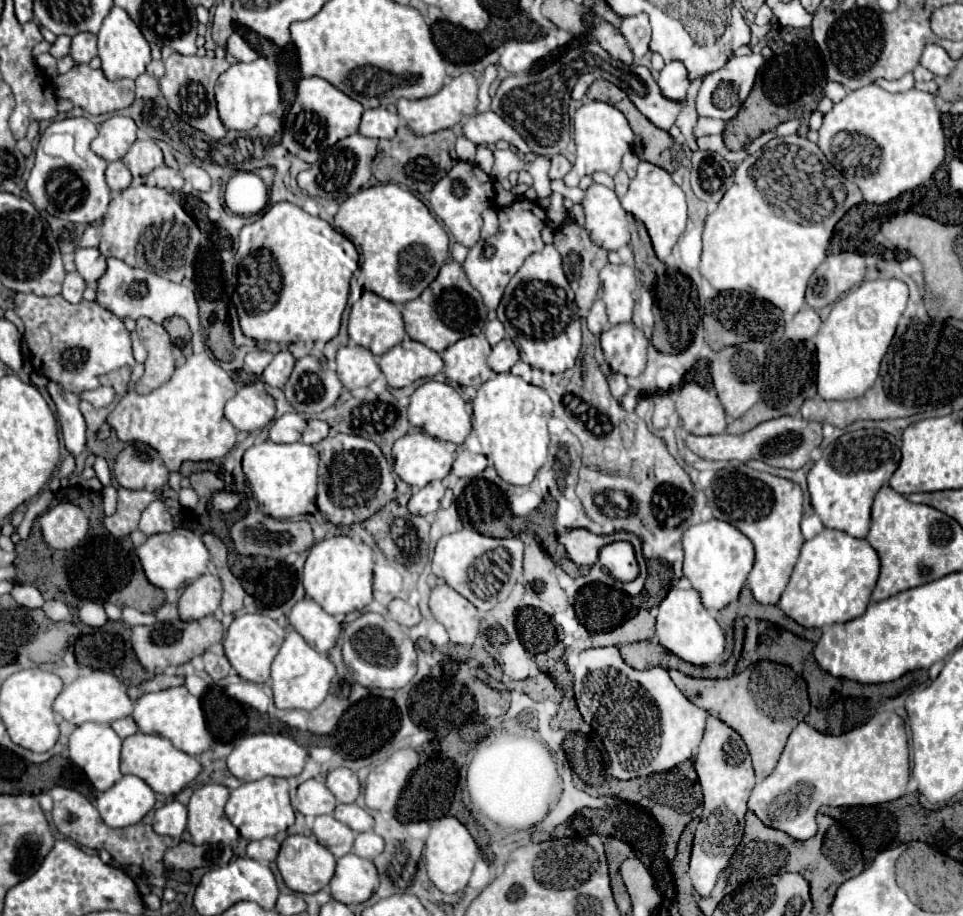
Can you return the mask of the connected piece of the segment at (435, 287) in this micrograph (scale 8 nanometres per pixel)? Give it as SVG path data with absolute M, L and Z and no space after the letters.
M447 261L437 279L413 301L409 301L403 307L403 319L405 319L405 331L411 339L427 345L429 349L443 353L447 345L453 345L455 341L475 335L477 327L481 327L487 319L487 307L483 303L481 293L471 287L463 265L457 261Z

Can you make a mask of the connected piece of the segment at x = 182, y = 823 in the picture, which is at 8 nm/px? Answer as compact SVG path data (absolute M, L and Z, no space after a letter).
M169 801L155 811L153 819L155 833L179 839L185 827L187 827L187 807L181 805L179 801Z

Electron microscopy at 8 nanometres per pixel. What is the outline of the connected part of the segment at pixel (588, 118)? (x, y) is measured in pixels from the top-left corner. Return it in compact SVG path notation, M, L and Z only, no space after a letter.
M587 101L575 111L573 127L577 143L577 161L563 181L569 187L575 187L583 175L591 175L593 171L605 171L613 177L621 169L621 157L633 147L633 131L629 127L627 117L617 107L605 101Z

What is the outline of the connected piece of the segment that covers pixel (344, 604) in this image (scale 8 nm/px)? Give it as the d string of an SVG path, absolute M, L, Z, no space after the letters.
M337 535L315 543L303 569L305 593L315 599L331 615L347 615L361 611L373 601L373 551L365 543L357 543L347 535Z

